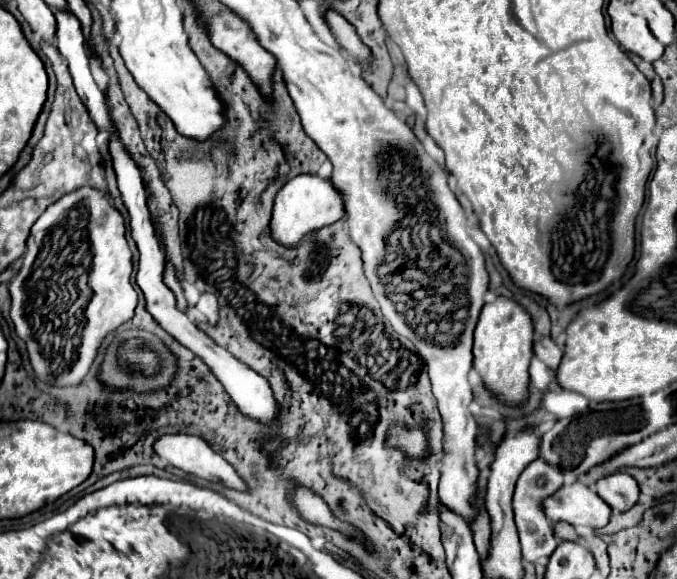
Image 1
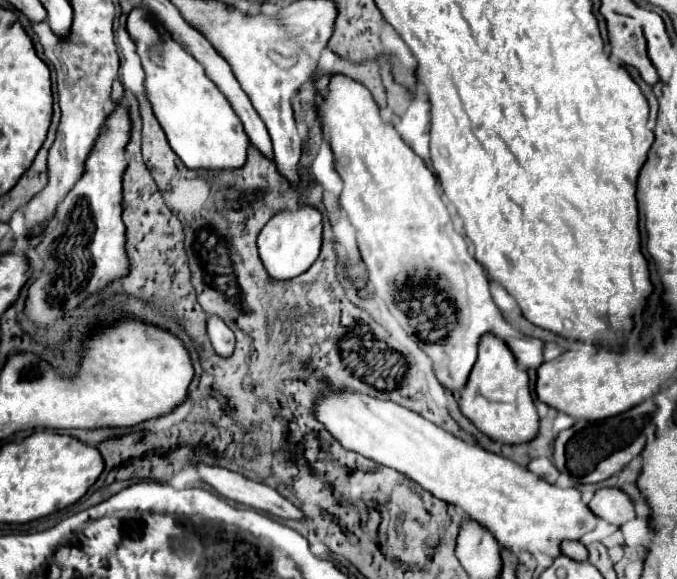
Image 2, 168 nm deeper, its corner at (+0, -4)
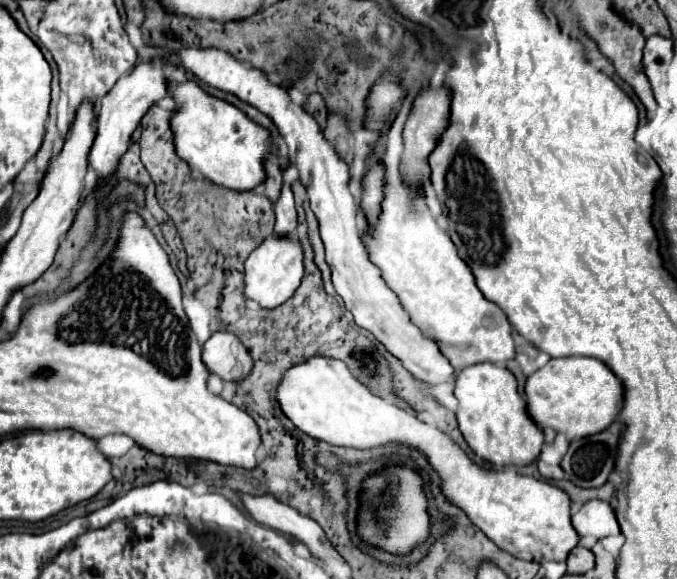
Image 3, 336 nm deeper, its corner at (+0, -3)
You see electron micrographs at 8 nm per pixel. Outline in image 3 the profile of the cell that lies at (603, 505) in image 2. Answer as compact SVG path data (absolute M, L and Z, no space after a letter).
M588 500L582 504L582 508L572 516L572 524L580 536L604 538L620 534L616 512L606 500Z

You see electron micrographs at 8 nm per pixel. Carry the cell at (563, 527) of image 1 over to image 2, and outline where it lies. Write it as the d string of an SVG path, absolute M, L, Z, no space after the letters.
M564 541L562 553L574 561L586 561L588 559L588 549L580 541Z

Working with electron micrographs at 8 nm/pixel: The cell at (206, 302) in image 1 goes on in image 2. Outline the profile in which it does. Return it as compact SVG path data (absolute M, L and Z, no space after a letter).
M212 315L208 319L208 335L210 335L210 343L214 347L214 351L220 357L228 357L234 351L234 333L230 331L230 327L216 315Z

